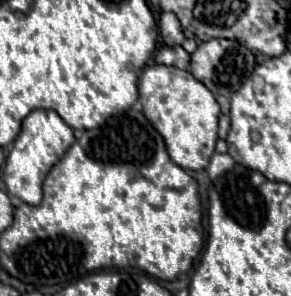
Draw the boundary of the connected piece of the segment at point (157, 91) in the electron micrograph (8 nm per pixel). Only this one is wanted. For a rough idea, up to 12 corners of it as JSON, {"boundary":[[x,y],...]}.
{"boundary":[[187,70],[139,76],[143,114],[171,160],[205,170],[221,114]]}

